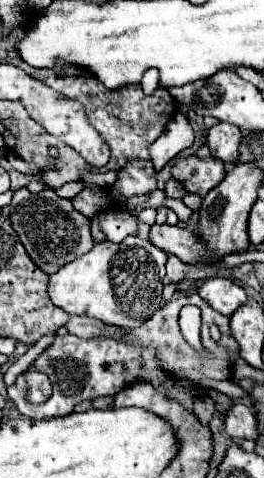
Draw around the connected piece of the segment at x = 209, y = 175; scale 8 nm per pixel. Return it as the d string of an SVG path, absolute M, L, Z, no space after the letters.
M194 156L174 164L172 174L176 180L184 182L184 188L190 194L198 194L200 198L204 198L208 190L226 176L224 164L220 160L198 160Z

